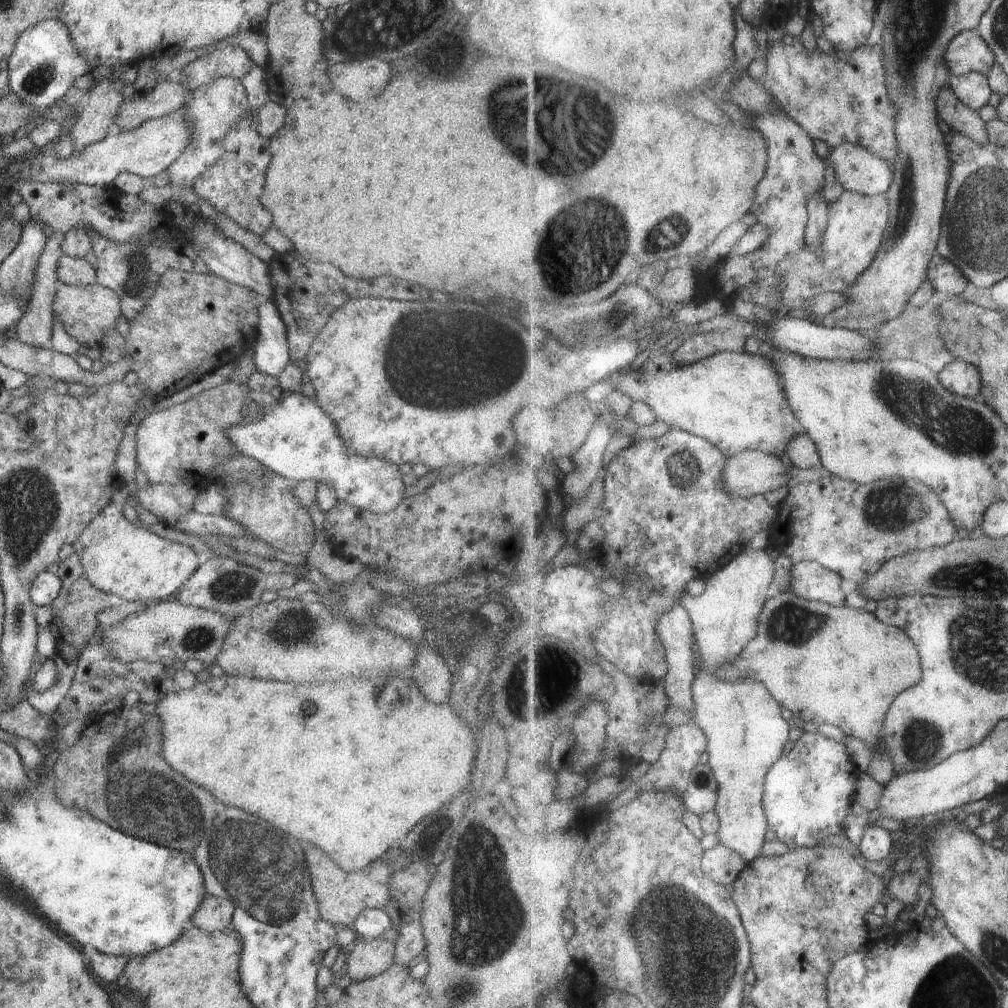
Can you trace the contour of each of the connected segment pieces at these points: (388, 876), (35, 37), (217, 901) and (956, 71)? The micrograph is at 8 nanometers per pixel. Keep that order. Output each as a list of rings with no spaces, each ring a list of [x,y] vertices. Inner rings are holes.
[[[308,844],[305,860],[320,917],[330,925],[353,928],[357,917],[364,910],[384,909],[391,898],[389,883],[396,871],[392,871],[392,866],[385,858],[372,862],[363,870],[347,872],[332,862],[320,848]]]
[[[46,19],[26,29],[16,41],[8,59],[9,88],[22,104],[30,104],[38,112],[48,110],[64,97],[78,77],[90,75],[94,66],[72,44],[68,28],[57,19]]]
[[[206,894],[200,908],[194,914],[192,926],[208,933],[229,931],[234,904],[227,899]]]
[[[978,30],[964,31],[954,38],[946,63],[955,79],[967,73],[989,75],[998,64],[996,54]]]

